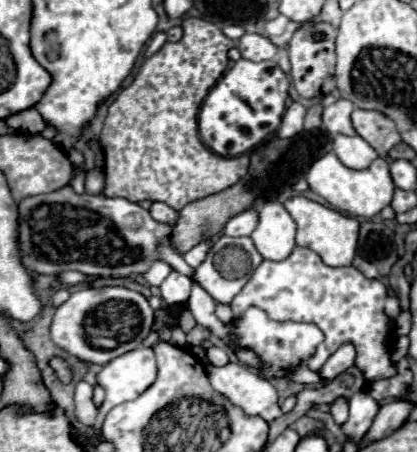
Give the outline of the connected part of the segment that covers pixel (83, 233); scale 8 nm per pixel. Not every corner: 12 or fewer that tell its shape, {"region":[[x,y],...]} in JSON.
{"region":[[67,185],[19,203],[29,271],[145,273],[173,225]]}

